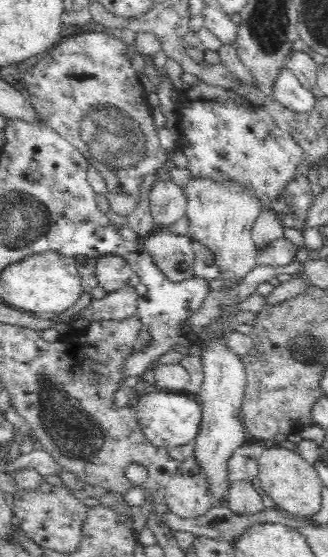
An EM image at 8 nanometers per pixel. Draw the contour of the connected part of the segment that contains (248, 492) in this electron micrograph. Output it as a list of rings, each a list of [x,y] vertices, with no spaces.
[[[234,482],[228,488],[228,502],[226,506],[240,516],[254,516],[262,514],[266,509],[262,503],[260,492],[251,482]]]

